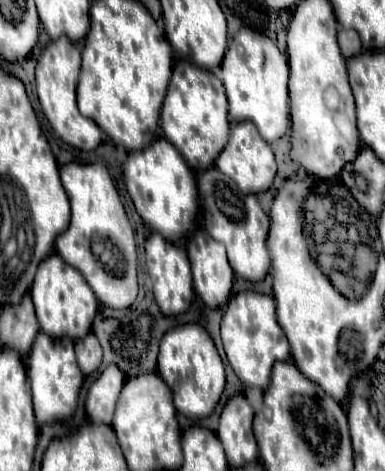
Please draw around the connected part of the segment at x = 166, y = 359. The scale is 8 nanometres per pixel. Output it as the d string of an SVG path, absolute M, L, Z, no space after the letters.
M186 323L170 329L160 341L158 375L168 383L174 393L174 405L186 417L208 417L226 384L224 363L216 351L216 345L208 331L198 323Z

